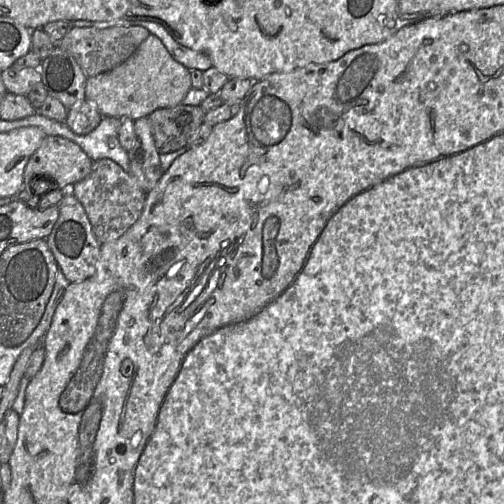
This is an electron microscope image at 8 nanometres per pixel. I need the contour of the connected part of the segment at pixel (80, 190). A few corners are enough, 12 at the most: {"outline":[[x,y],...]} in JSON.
{"outline":[[107,158],[69,192],[102,245],[138,220],[146,192]]}

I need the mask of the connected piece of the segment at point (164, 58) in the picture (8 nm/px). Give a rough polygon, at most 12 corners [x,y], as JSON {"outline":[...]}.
{"outline":[[150,34],[86,79],[103,117],[137,120],[182,104],[189,70]]}

